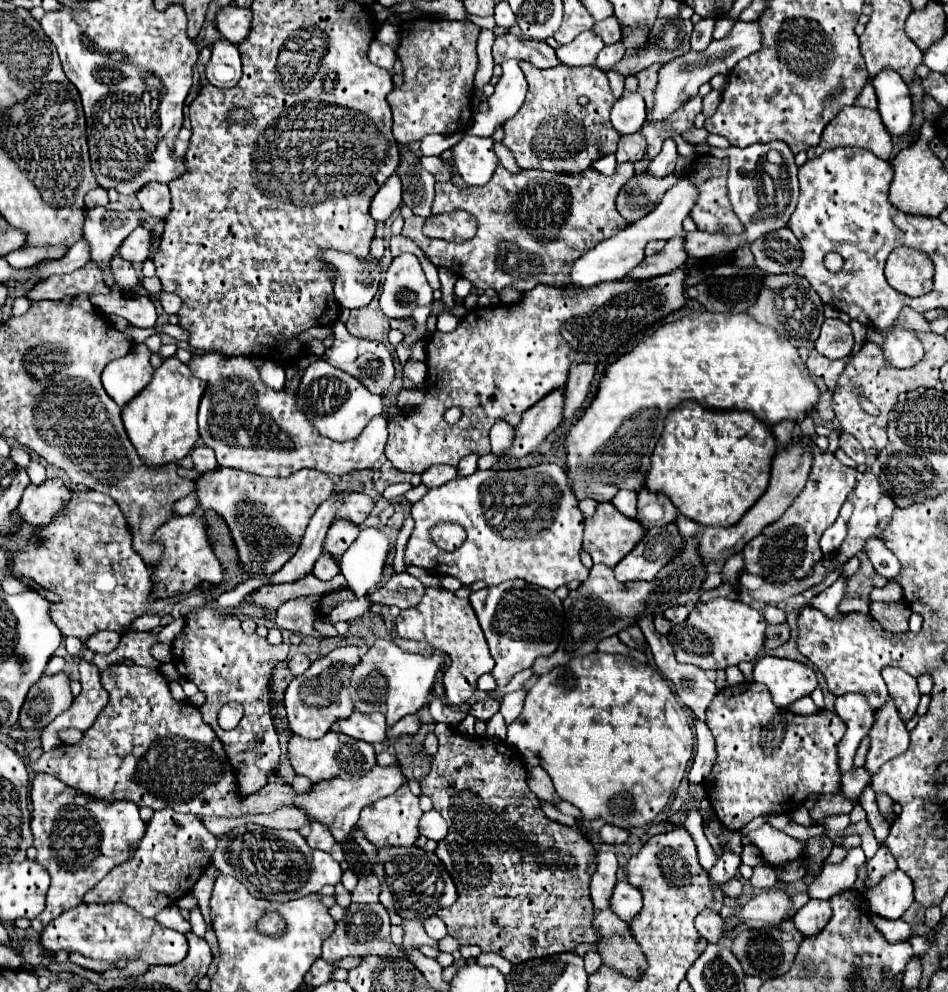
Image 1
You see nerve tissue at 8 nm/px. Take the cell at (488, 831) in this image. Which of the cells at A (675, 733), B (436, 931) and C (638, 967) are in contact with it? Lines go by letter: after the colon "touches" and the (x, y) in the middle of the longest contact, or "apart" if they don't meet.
A: touches (513, 746)
B: touches (442, 922)
C: touches (597, 927)

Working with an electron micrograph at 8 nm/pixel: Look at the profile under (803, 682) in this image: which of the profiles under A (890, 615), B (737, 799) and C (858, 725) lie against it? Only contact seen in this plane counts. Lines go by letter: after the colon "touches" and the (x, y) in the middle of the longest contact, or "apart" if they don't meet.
A: apart
B: touches (770, 694)
C: apart

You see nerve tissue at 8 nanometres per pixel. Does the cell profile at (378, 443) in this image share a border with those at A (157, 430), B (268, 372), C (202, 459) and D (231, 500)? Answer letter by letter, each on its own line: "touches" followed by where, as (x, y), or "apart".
A: touches (200, 399)
B: touches (266, 385)
C: touches (214, 454)
D: touches (277, 476)

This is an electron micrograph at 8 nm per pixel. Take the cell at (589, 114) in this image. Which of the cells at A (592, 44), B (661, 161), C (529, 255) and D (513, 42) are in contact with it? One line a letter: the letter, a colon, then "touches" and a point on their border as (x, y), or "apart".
A: touches (576, 66)
B: apart
C: touches (554, 171)
D: touches (537, 66)

